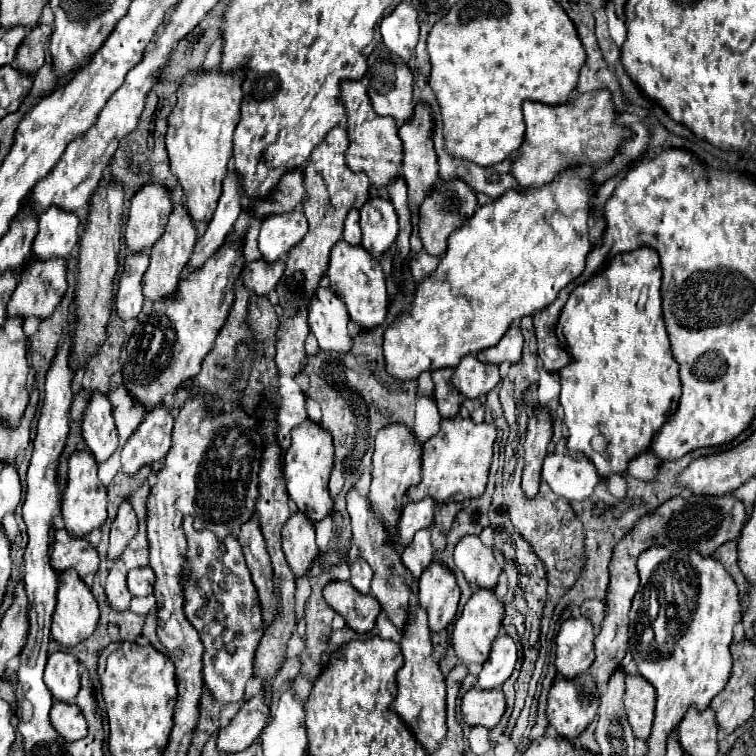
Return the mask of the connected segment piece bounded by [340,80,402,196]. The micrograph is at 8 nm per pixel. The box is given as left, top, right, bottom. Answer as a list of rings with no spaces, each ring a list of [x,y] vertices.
[[[342,80],[340,84],[342,100],[346,106],[346,118],[348,118],[348,150],[346,150],[346,164],[352,172],[366,172],[370,182],[378,188],[382,196],[386,196],[384,188],[388,180],[402,176],[402,142],[398,138],[398,124],[392,118],[382,118],[374,114],[374,108],[370,106],[370,98],[366,92],[366,86],[358,80]]]

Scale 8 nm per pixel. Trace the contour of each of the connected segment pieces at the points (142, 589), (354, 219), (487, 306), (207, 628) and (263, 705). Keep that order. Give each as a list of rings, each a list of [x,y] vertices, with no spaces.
[[[134,568],[128,572],[128,590],[132,596],[148,596],[154,588],[154,572],[146,568]]]
[[[350,210],[346,216],[346,224],[344,224],[344,240],[350,244],[360,244],[362,240],[362,232],[358,226],[358,210]]]
[[[572,168],[556,176],[550,184],[526,192],[508,190],[496,202],[478,206],[474,216],[450,234],[446,254],[434,274],[420,282],[410,310],[398,314],[384,332],[388,374],[398,380],[416,380],[422,372],[456,368],[462,356],[494,346],[514,320],[550,306],[558,298],[558,292],[582,274],[586,254],[592,248],[588,240],[590,188],[590,180],[582,180],[578,168]]]
[[[190,516],[184,518],[184,532],[188,538],[188,554],[186,554],[186,564],[184,564],[184,572],[182,572],[182,576],[184,576],[184,614],[190,620],[190,624],[198,630],[202,644],[206,648],[204,682],[220,704],[242,704],[246,700],[244,698],[246,682],[252,678],[254,652],[264,634],[262,608],[258,602],[256,586],[252,584],[250,570],[248,570],[244,554],[242,554],[242,546],[234,536],[220,542],[208,530],[200,530],[200,532],[194,530]]]
[[[262,690],[258,696],[246,700],[232,722],[220,730],[216,748],[222,754],[236,754],[254,744],[266,726],[266,716],[270,708],[266,702],[266,692]]]

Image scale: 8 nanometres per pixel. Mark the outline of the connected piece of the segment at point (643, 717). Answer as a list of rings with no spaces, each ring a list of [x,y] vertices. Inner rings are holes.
[[[628,674],[624,704],[634,736],[646,742],[654,722],[654,686],[650,686],[650,682],[646,682],[640,674]]]

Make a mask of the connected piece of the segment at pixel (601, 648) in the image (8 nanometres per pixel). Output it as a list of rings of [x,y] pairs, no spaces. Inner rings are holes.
[[[726,494],[722,498],[718,496],[674,496],[662,506],[658,506],[654,512],[642,516],[636,526],[618,542],[614,548],[612,560],[610,560],[610,584],[606,594],[606,616],[600,626],[600,632],[594,640],[596,660],[590,666],[590,674],[596,678],[596,682],[602,686],[614,672],[614,668],[622,662],[626,650],[628,650],[628,622],[630,622],[630,606],[632,598],[640,586],[638,572],[636,572],[636,558],[648,550],[650,546],[662,544],[672,550],[676,548],[690,548],[704,556],[712,556],[724,542],[736,540],[742,532],[742,526],[746,522],[744,504],[732,496]]]

